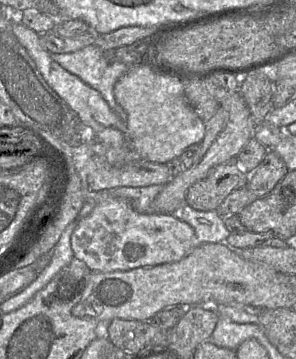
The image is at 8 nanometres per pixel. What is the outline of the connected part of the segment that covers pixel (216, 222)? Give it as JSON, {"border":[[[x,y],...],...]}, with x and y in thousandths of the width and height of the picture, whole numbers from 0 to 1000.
{"border":[[[632,571],[581,596],[639,624],[659,646],[666,682],[686,677],[750,677],[774,682],[764,663],[777,655],[753,607],[733,588],[669,588]]]}

